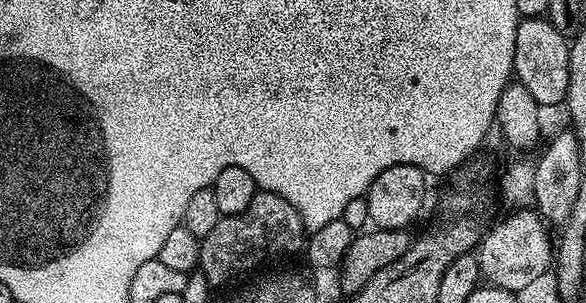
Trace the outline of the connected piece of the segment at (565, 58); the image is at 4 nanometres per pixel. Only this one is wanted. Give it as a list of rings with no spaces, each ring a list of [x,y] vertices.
[[[528,16],[520,19],[513,54],[514,79],[547,110],[554,104],[562,105],[569,90],[569,40],[562,36],[543,16]]]

